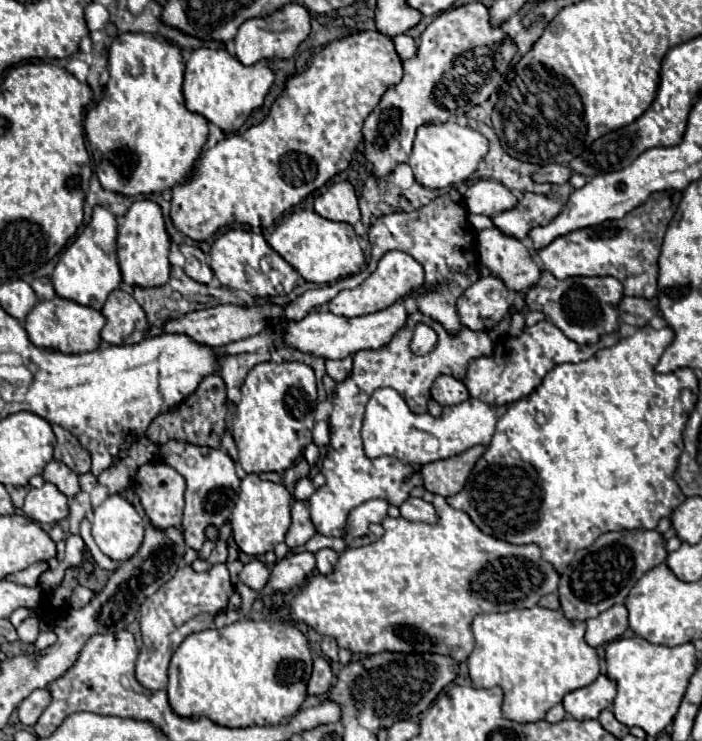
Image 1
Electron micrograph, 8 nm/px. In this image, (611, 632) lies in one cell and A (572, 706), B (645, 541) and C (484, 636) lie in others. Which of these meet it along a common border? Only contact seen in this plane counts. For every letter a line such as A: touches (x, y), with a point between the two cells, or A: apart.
A: apart
B: touches (605, 610)
C: touches (584, 637)

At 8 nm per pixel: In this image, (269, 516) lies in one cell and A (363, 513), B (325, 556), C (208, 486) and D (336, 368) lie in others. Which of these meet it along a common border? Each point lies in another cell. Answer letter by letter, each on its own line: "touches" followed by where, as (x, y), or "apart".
A: apart
B: apart
C: touches (237, 499)
D: apart

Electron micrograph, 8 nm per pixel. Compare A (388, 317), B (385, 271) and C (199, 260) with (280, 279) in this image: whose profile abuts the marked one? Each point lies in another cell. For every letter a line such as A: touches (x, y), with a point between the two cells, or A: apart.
A: apart
B: apart
C: touches (209, 263)

